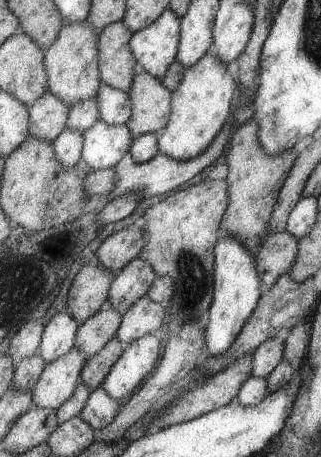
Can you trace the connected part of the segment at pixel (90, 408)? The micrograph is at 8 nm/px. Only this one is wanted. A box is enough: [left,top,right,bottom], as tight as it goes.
[81,387,122,432]

